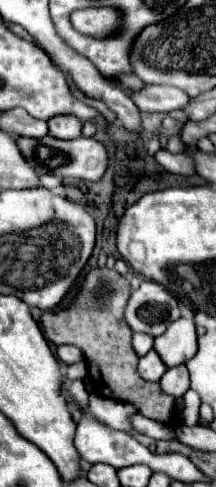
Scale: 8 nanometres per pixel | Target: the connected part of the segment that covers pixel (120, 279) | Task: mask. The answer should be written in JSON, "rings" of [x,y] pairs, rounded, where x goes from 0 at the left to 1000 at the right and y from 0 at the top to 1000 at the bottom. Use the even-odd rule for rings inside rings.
{"rings":[[[449,550],[403,567],[356,616],[310,637],[208,641],[190,649],[190,665],[199,665],[218,698],[245,702],[255,710],[338,706],[375,715],[403,756],[412,756],[412,772],[431,784],[449,784],[449,797],[468,797],[477,817],[606,825],[644,834],[644,842],[671,854],[727,867],[792,871],[810,817],[755,809],[745,801],[727,813],[736,789],[644,780],[644,768],[634,768],[644,735],[606,715],[606,678],[569,657],[569,637],[597,616],[597,604],[606,604],[597,575],[579,567],[542,563],[532,554]]]}

